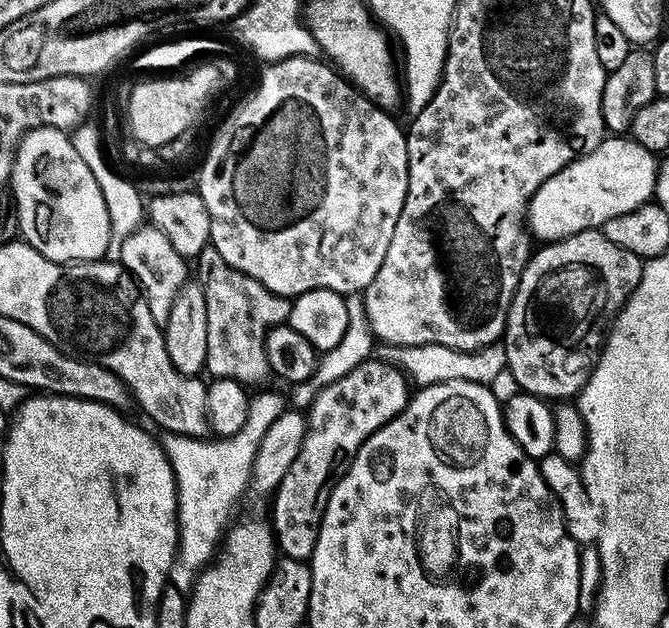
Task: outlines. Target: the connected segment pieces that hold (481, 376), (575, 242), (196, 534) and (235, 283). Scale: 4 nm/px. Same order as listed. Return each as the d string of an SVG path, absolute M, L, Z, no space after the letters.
M503 343L488 344L485 348L478 348L474 352L459 352L456 348L447 348L441 344L423 344L422 346L384 346L379 349L379 359L395 364L401 369L409 381L416 386L429 384L445 384L451 380L465 380L475 384L492 385L498 374L506 371L506 350Z
M589 230L568 236L564 240L545 243L537 252L535 249L528 257L524 272L604 272L604 276L608 276L608 284L612 284L612 288L616 288L616 292L624 296L624 292L636 289L643 269L641 257L610 242L603 231Z
M252 398L248 402L246 426L242 426L238 434L223 438L171 434L163 437L164 453L176 479L176 518L180 522L178 559L172 563L168 575L171 587L185 594L191 593L198 573L212 563L218 545L233 523L232 511L239 506L244 491L249 491L252 463L266 430L272 425L273 416L270 401L259 404Z
M234 270L232 276L234 280L230 280L232 284L228 284L228 290L206 293L206 288L202 288L202 294L206 294L206 362L204 366L207 375L210 374L209 377L218 380L230 378L245 386L253 386L252 384L260 384L270 376L270 365L266 358L264 343L266 334L272 329L272 322L285 323L284 319L276 318L276 302L278 304L286 302L286 306L292 306L292 300L287 296L279 296L266 290L262 282L238 270Z

